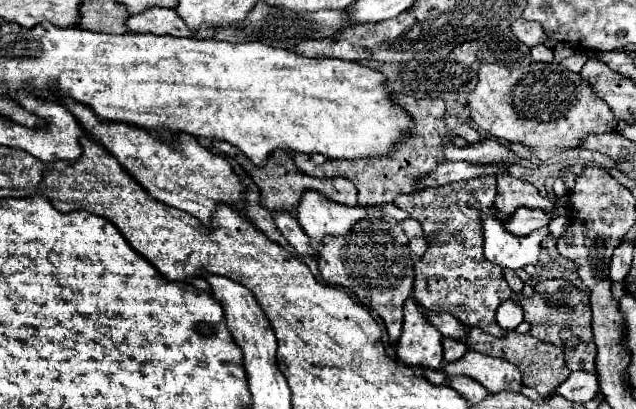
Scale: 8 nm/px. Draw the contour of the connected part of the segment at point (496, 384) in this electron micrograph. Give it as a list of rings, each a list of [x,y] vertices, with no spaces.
[[[475,350],[465,352],[459,360],[445,362],[443,372],[447,376],[469,376],[477,380],[481,386],[487,388],[487,392],[519,392],[521,390],[521,374],[517,368],[513,368],[507,360],[499,360],[495,356],[487,356]]]

